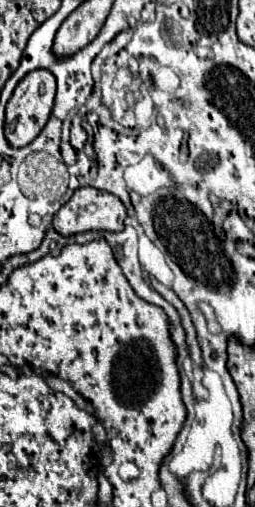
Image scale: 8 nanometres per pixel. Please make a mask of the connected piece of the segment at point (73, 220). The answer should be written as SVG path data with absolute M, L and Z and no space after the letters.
M79 188L53 218L53 228L61 236L75 236L89 230L123 230L127 210L121 200L97 188Z

